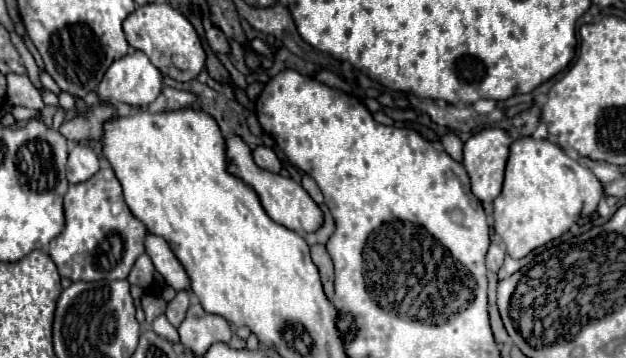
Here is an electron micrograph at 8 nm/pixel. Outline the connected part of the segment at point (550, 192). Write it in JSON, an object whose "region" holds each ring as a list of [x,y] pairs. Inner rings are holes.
{"region":[[[519,137],[509,149],[503,191],[493,201],[493,227],[505,241],[507,253],[513,259],[521,259],[529,251],[569,231],[577,217],[595,213],[601,195],[603,185],[599,179],[589,169],[567,157],[559,145],[547,139],[537,141],[533,137]]]}

